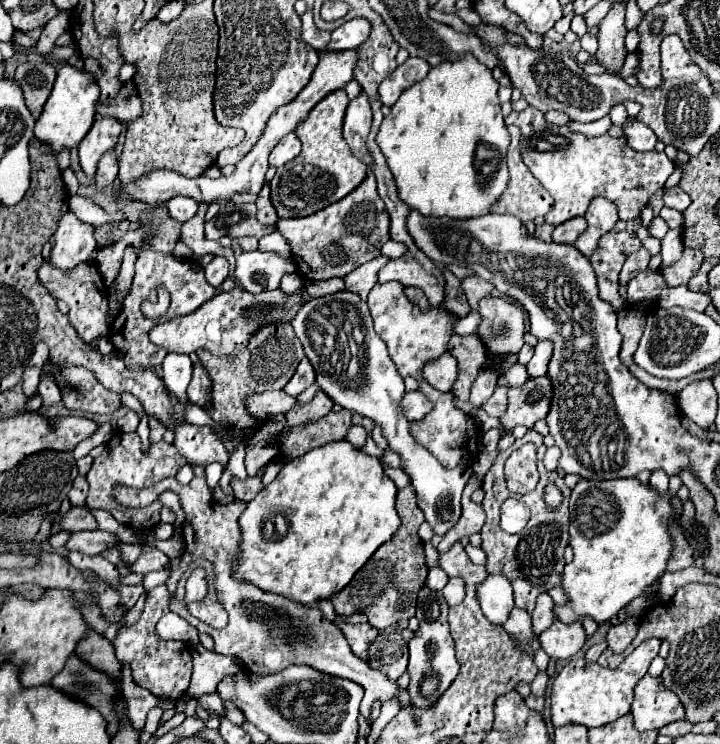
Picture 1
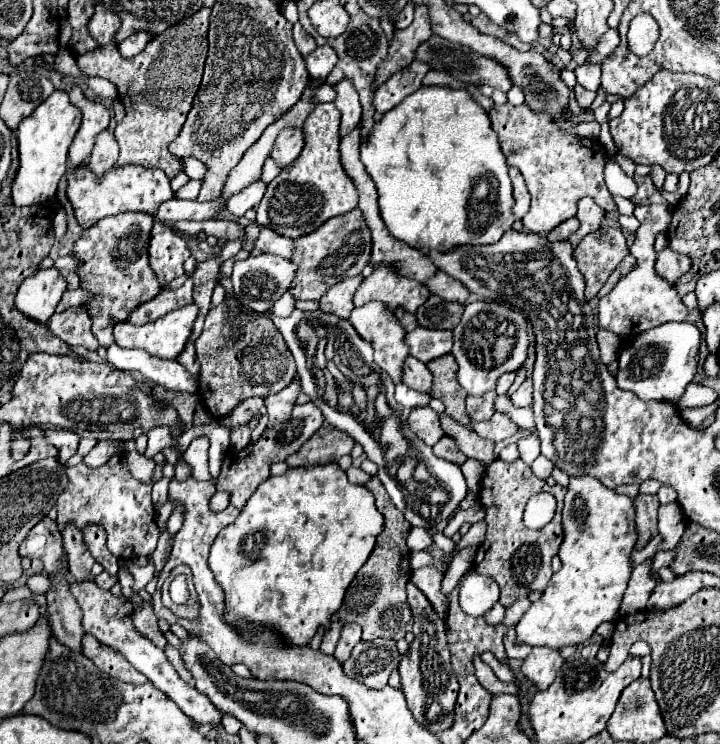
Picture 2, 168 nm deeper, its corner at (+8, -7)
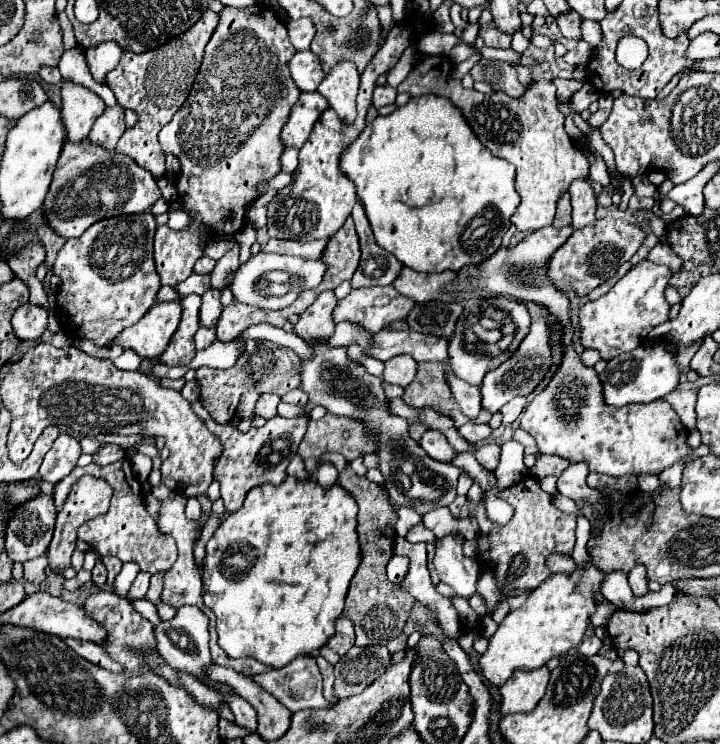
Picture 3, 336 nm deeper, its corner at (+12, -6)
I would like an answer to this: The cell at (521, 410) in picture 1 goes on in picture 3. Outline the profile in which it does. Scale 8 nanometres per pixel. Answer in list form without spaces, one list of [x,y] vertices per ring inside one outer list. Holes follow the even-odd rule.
[[[472,421],[462,425],[458,431],[470,443],[480,443],[480,441],[484,441],[484,439],[488,439],[492,435],[492,427],[490,425],[478,425],[478,423],[472,423]]]

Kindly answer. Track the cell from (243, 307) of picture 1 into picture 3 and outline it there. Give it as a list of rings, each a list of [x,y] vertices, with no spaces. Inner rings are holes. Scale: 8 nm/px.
[[[180,301],[154,305],[140,321],[122,329],[116,335],[114,343],[118,343],[122,349],[132,347],[134,351],[140,351],[140,355],[148,359],[160,357],[168,347],[172,335],[176,333],[180,319],[182,319]]]

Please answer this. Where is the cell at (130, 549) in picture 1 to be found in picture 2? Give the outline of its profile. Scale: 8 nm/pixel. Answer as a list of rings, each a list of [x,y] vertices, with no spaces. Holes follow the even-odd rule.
[[[86,526],[82,532],[84,532],[86,546],[88,546],[90,554],[94,556],[94,560],[100,562],[108,574],[116,576],[118,574],[118,558],[112,556],[112,552],[108,552],[104,528],[100,528],[100,526]]]

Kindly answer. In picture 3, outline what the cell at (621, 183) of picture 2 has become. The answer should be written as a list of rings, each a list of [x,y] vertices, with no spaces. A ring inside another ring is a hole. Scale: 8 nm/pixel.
[[[648,259],[636,263],[606,295],[596,301],[588,301],[580,309],[580,341],[584,347],[594,347],[600,351],[602,359],[610,361],[612,357],[636,349],[642,339],[652,331],[652,327],[668,321],[670,305],[664,297],[666,285],[672,277],[672,271],[664,265],[656,265]]]

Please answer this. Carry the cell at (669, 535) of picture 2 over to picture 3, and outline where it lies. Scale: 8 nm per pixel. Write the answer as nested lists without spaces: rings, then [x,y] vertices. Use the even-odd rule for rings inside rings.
[[[636,565],[630,573],[628,573],[628,581],[632,587],[632,593],[636,597],[646,595],[648,593],[648,575],[646,575],[646,565]]]

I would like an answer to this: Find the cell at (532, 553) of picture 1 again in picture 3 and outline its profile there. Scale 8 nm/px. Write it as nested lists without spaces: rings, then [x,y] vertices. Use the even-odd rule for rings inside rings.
[[[532,475],[524,477],[522,481],[504,489],[498,495],[514,507],[514,519],[510,521],[510,525],[504,527],[488,525],[484,511],[482,509],[476,511],[480,533],[484,535],[478,537],[478,559],[492,567],[496,585],[500,589],[526,589],[526,591],[536,589],[550,575],[550,571],[544,565],[546,557],[550,553],[566,553],[566,555],[572,553],[576,543],[574,537],[576,517],[556,509],[552,503],[552,495],[542,491],[538,479]]]

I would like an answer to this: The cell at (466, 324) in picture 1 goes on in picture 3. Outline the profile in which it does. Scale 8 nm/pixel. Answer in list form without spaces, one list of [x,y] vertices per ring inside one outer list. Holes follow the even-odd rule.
[[[380,331],[374,335],[374,345],[366,351],[370,357],[388,361],[396,355],[410,355],[420,361],[446,361],[448,341],[444,337],[424,335],[418,331]]]

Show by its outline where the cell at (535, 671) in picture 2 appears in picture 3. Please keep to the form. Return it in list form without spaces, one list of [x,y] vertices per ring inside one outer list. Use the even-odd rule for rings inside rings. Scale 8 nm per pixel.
[[[546,665],[534,671],[524,671],[524,669],[514,671],[514,675],[500,687],[502,693],[500,711],[504,715],[516,711],[522,713],[532,711],[546,693],[548,679],[550,679],[550,671]]]

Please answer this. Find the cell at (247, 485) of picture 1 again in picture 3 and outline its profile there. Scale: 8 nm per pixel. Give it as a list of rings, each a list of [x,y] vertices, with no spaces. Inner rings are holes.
[[[196,401],[192,403],[194,413],[204,419],[206,427],[220,439],[224,451],[220,453],[220,457],[214,461],[214,477],[220,481],[220,493],[224,499],[224,507],[228,513],[234,513],[242,507],[246,493],[260,485],[260,483],[272,483],[278,485],[280,481],[286,479],[286,467],[292,461],[292,457],[298,451],[298,445],[306,433],[310,415],[296,415],[292,419],[284,419],[280,415],[276,415],[274,419],[268,419],[264,427],[252,427],[248,433],[240,433],[238,429],[230,427],[230,425],[220,425],[216,423],[208,411],[204,411],[202,403]]]

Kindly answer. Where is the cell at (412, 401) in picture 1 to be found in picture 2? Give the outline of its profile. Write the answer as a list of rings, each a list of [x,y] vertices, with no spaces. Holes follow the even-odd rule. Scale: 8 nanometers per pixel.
[[[424,406],[424,408],[414,408],[414,410],[410,412],[408,424],[410,424],[412,432],[414,432],[420,440],[424,440],[428,446],[434,446],[434,444],[444,436],[444,432],[442,432],[442,428],[440,428],[438,414],[436,414],[432,408],[428,408],[428,406]]]

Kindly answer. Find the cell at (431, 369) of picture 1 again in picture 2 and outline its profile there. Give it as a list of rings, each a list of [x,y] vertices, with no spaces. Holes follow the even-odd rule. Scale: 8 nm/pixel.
[[[408,356],[404,360],[404,368],[402,368],[402,384],[406,384],[412,390],[418,390],[418,392],[430,392],[432,374],[428,372],[424,362]]]

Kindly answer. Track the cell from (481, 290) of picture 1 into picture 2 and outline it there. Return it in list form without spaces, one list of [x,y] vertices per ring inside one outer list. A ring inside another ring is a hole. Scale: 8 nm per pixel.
[[[438,270],[436,276],[428,278],[422,284],[426,284],[426,288],[430,290],[430,294],[440,296],[442,300],[448,300],[448,302],[460,302],[460,304],[464,304],[466,298],[470,296],[470,292],[468,292],[468,288],[464,284],[460,284],[452,276],[444,274],[442,270]]]

